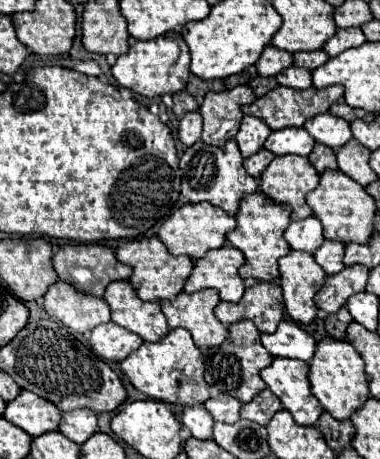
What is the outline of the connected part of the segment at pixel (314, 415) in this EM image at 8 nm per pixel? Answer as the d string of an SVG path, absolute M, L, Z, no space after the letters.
M274 357L272 365L260 371L260 377L282 401L282 407L292 413L298 425L314 425L318 421L324 409L310 393L306 363L288 357Z

